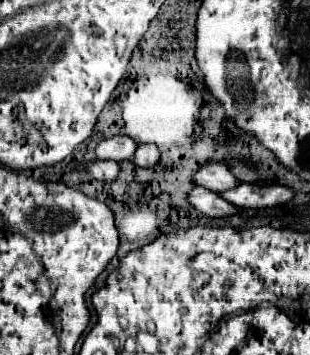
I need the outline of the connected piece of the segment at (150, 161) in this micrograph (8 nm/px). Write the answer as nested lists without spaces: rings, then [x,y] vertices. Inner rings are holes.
[[[149,143],[149,145],[141,145],[137,149],[137,155],[133,157],[133,163],[137,163],[139,167],[155,167],[161,159],[161,153],[159,153],[159,147]]]

